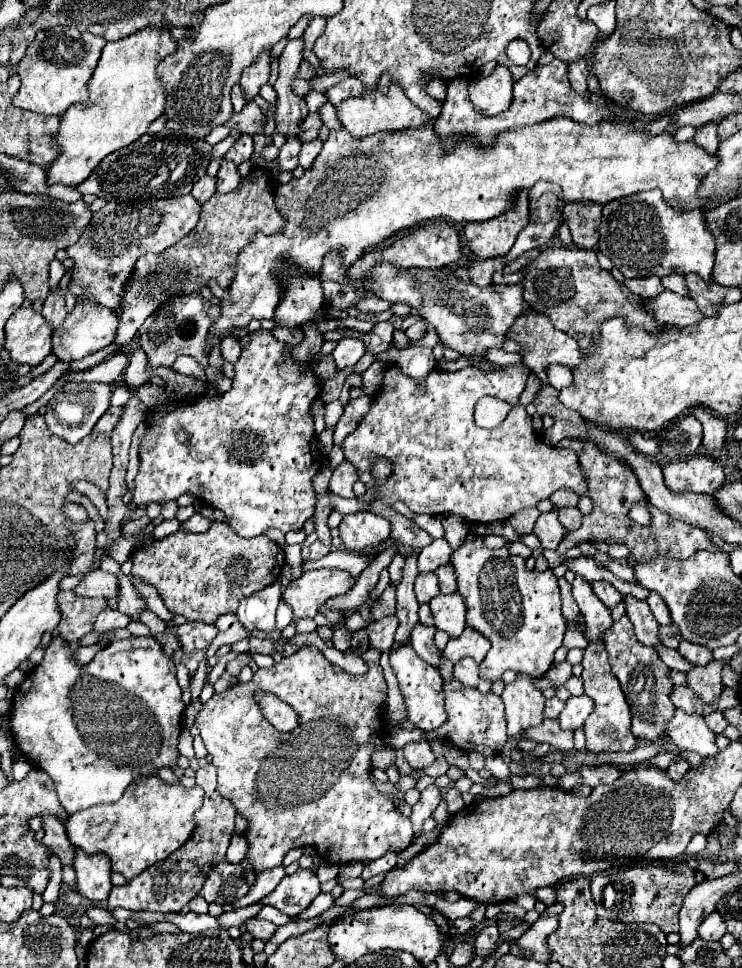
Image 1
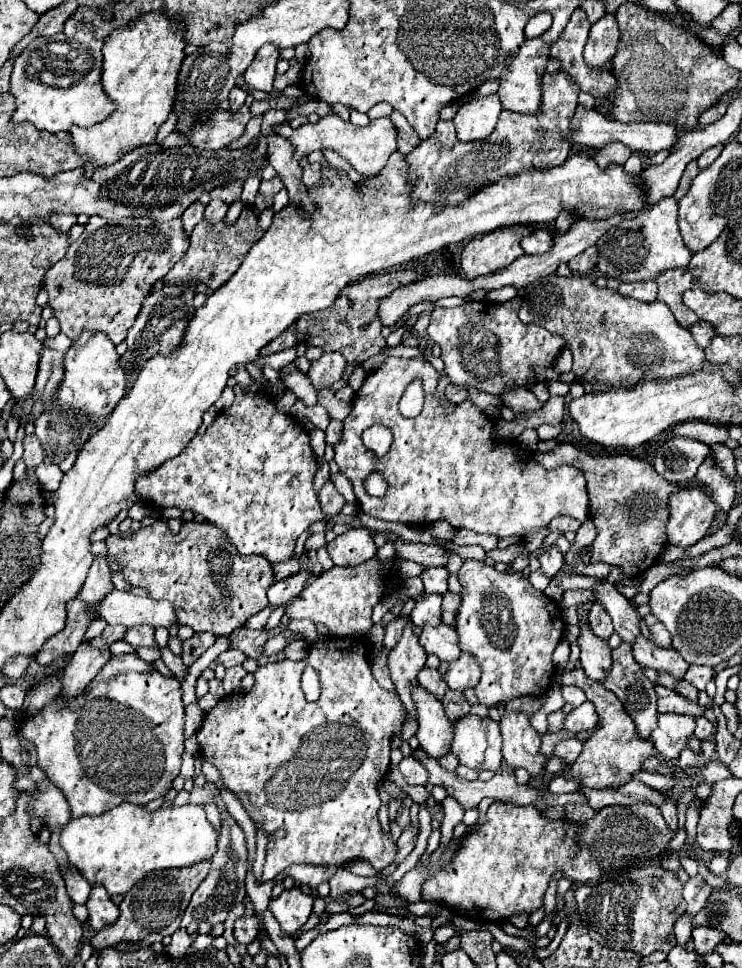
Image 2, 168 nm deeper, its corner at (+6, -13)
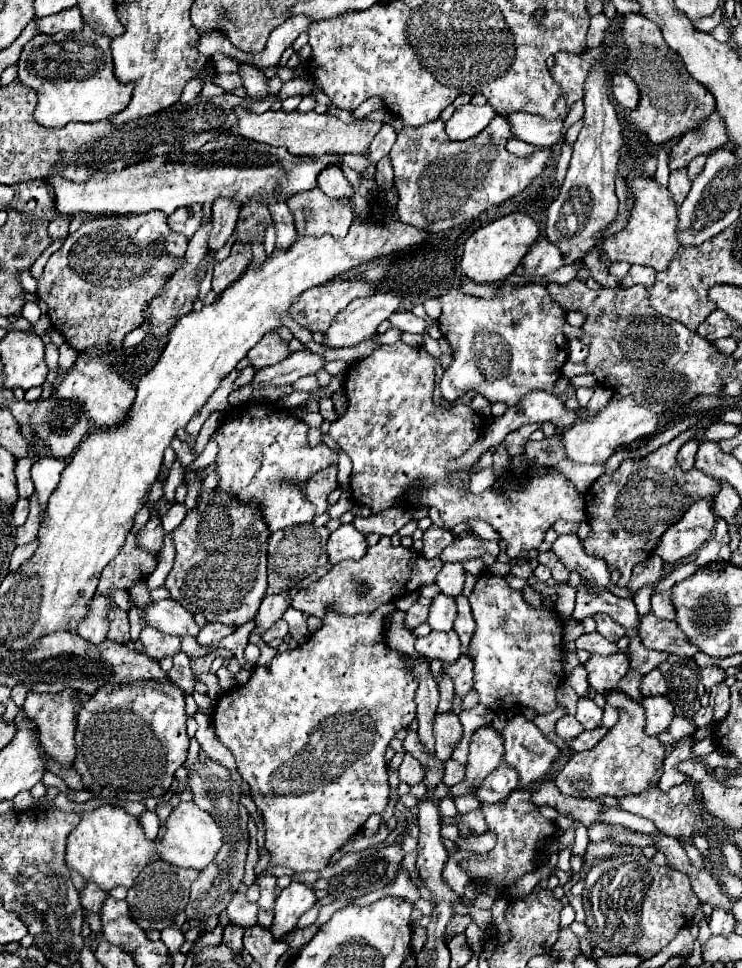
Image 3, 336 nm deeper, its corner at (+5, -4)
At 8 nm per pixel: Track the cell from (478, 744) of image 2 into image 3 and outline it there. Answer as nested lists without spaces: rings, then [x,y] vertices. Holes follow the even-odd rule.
[[[483,726],[479,730],[475,730],[473,738],[471,738],[471,748],[469,748],[469,762],[467,762],[467,774],[465,774],[465,782],[477,790],[481,788],[483,780],[499,766],[501,758],[503,758],[503,740],[501,736],[489,728]]]

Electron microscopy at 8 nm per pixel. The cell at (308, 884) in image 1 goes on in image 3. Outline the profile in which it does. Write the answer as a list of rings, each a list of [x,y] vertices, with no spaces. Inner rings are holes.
[[[291,882],[285,890],[281,890],[277,902],[275,902],[275,920],[271,926],[271,934],[275,940],[281,939],[287,932],[295,930],[297,920],[317,902],[315,892],[301,884]]]

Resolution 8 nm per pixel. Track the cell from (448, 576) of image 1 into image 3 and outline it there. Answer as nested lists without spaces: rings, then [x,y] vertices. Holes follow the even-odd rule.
[[[465,596],[457,598],[457,612],[459,612],[459,616],[455,620],[455,632],[459,634],[459,640],[461,640],[461,652],[467,654],[471,636],[475,632],[475,620],[473,620],[473,614],[471,614],[469,600]]]

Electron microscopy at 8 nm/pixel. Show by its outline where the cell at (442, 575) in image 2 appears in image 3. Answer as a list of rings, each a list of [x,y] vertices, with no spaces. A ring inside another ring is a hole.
[[[455,562],[455,564],[445,564],[437,576],[437,586],[441,588],[443,594],[457,598],[463,592],[463,584],[465,584],[465,570],[463,564]]]

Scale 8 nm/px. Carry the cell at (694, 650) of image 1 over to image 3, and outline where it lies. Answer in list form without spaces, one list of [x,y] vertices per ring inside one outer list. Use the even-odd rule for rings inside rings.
[[[705,666],[705,668],[701,668],[701,676],[703,676],[705,688],[711,690],[713,686],[717,686],[725,680],[725,670],[721,670],[717,666]]]

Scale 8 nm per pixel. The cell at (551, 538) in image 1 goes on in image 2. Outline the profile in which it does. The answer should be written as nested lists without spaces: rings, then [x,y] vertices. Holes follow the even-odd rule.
[[[550,545],[548,549],[544,549],[540,555],[538,555],[538,561],[540,561],[540,569],[550,577],[550,575],[556,575],[560,571],[560,567],[564,565],[564,555],[560,553],[560,549],[556,545]]]

